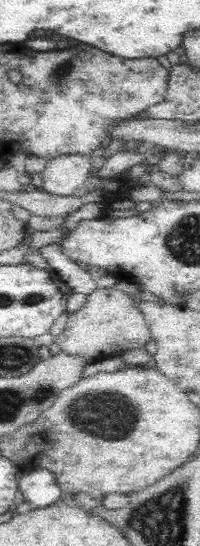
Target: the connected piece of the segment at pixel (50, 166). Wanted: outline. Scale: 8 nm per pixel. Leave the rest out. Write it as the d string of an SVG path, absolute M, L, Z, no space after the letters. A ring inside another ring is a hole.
M78 153L52 158L41 171L42 186L39 190L59 197L74 194L74 190L83 188L89 178L92 158Z

